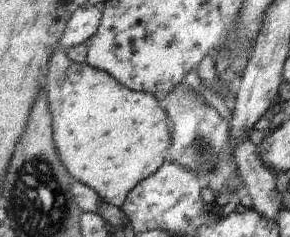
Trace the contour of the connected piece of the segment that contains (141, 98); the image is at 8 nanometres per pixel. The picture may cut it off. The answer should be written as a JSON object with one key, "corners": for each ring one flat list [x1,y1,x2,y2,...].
{"corners":[[59,47,50,57,46,82,46,94,52,115,52,136,61,163,73,179,96,191,101,201,121,207,133,186,157,171,169,158,172,144,171,124,162,100,153,94,136,92,122,86,106,71,86,63,75,63]]}

